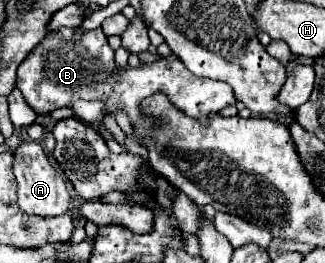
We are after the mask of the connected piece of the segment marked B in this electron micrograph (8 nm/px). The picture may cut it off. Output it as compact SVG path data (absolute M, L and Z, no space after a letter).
M60 28L46 34L46 38L18 66L18 90L26 98L28 106L40 116L58 108L72 108L74 116L88 124L96 124L98 128L104 128L104 116L124 110L140 146L146 146L144 138L152 138L158 126L156 118L142 112L144 98L152 94L166 94L180 112L200 120L204 126L210 120L210 112L220 112L222 108L236 104L234 90L228 88L226 82L192 76L174 54L138 68L118 68L114 62L114 50L110 48L102 28Z

